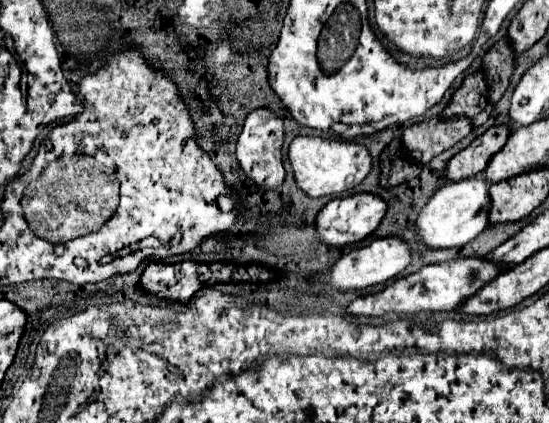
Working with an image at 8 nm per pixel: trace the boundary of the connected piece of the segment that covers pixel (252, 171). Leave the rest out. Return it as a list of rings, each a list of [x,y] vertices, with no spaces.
[[[262,108],[262,110],[254,110],[248,114],[242,134],[238,136],[238,146],[236,146],[236,158],[240,168],[244,170],[244,174],[248,176],[248,180],[260,188],[260,190],[278,190],[284,182],[284,166],[282,166],[282,142],[284,142],[284,126],[282,120]]]

